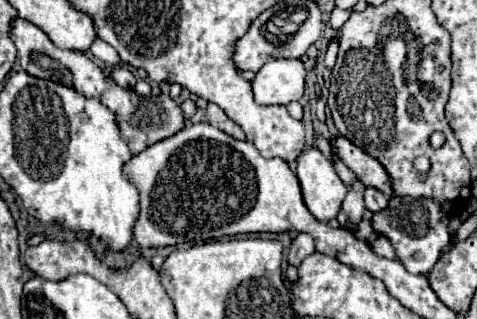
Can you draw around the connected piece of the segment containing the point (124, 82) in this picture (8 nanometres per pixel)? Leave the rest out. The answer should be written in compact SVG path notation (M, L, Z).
M111 67L111 75L115 79L115 83L123 89L135 89L135 75L129 71L129 69L117 69L117 67Z

